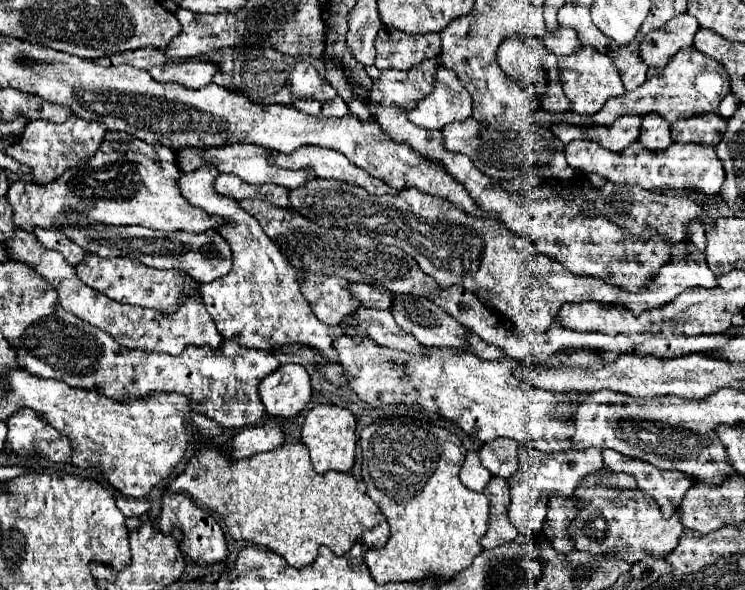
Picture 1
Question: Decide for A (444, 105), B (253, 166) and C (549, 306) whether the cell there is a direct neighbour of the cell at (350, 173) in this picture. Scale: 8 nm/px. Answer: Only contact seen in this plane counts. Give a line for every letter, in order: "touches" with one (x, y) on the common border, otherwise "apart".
A: apart
B: touches (292, 167)
C: touches (357, 185)

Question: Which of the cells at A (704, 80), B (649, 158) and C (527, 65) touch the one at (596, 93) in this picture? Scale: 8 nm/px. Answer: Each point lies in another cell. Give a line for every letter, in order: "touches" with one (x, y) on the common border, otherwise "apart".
A: touches (605, 102)
B: apart
C: touches (561, 84)

